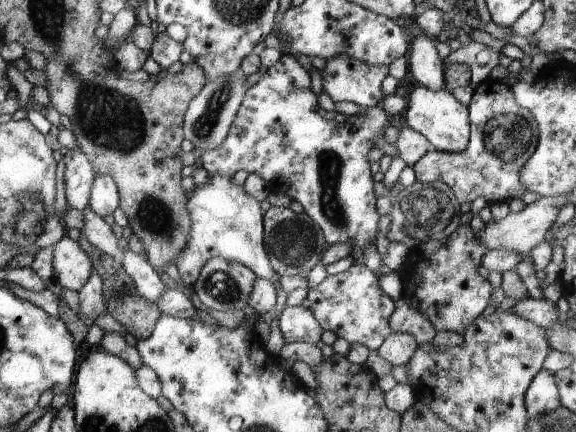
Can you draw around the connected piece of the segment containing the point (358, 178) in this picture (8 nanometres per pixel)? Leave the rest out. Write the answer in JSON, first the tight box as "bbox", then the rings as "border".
{"bbox":[192,54,389,264],"border":[[[290,54],[282,55],[273,67],[270,67],[266,74],[261,76],[261,79],[251,86],[245,94],[244,100],[240,105],[239,112],[232,121],[229,133],[227,137],[222,141],[222,144],[218,145],[218,148],[211,151],[205,151],[202,149],[194,149],[192,152],[197,159],[197,163],[209,174],[209,176],[217,175],[218,173],[224,173],[225,175],[234,175],[238,170],[246,170],[249,173],[259,174],[275,192],[284,192],[286,196],[289,196],[292,201],[300,202],[302,204],[303,212],[306,212],[310,218],[324,233],[325,242],[330,245],[336,243],[346,243],[351,241],[354,244],[354,252],[350,254],[355,259],[354,264],[361,264],[358,260],[365,254],[362,253],[362,249],[369,245],[374,245],[378,236],[378,227],[380,215],[376,211],[377,197],[374,195],[374,181],[370,174],[370,160],[368,159],[368,152],[372,148],[377,146],[377,138],[384,136],[384,130],[389,126],[388,114],[384,109],[381,109],[377,105],[370,108],[361,108],[359,112],[354,115],[342,114],[337,111],[327,111],[320,107],[317,101],[317,95],[314,94],[310,87],[310,72],[306,71],[299,63],[298,59]]]}

